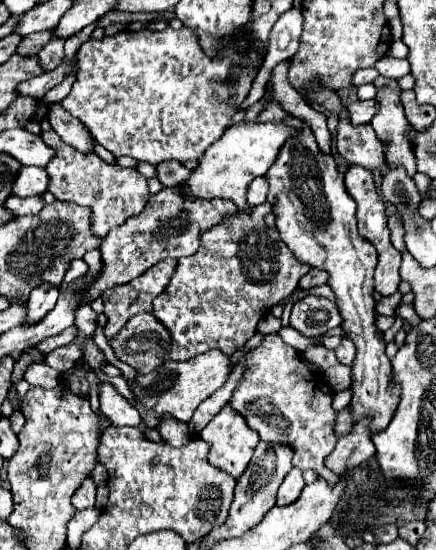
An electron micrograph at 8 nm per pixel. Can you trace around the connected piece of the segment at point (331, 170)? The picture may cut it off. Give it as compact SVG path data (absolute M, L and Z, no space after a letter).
M271 76L265 84L265 98L267 104L263 106L257 122L295 122L289 124L301 130L297 136L303 138L289 138L269 172L265 174L269 182L267 202L273 204L273 214L277 218L275 228L279 230L281 240L289 246L297 260L309 264L311 268L325 270L329 274L327 286L335 294L335 304L341 312L341 328L345 338L353 340L357 354L351 364L351 404L349 410L353 414L353 424L363 418L371 418L371 436L373 432L381 432L387 428L401 390L393 382L393 368L391 360L385 356L385 342L383 334L375 326L375 300L373 300L373 272L377 266L377 250L369 240L359 236L357 232L357 218L355 218L355 200L349 196L343 174L337 168L337 162L331 154L323 154L315 142L311 128L293 118L285 112L279 102L271 98Z

